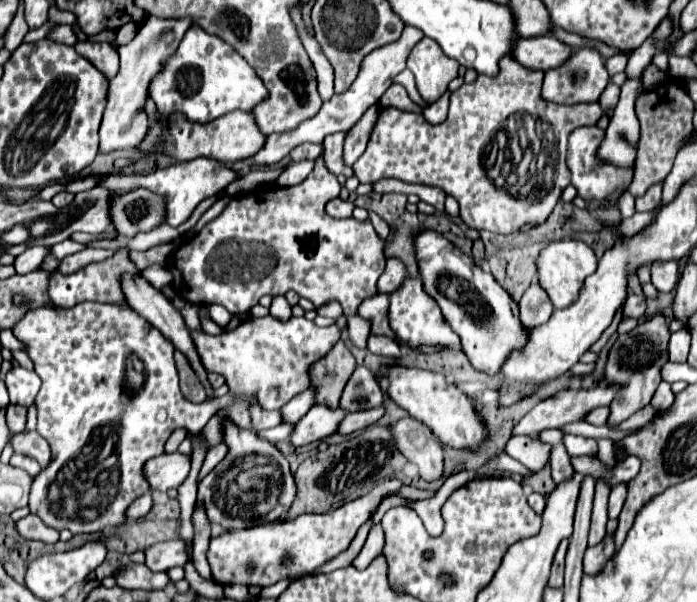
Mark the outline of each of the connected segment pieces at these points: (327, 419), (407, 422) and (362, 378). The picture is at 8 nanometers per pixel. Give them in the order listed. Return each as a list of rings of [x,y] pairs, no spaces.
[[[313,406],[299,422],[293,424],[293,430],[289,434],[289,442],[299,448],[311,442],[317,442],[321,438],[327,438],[331,434],[335,434],[337,424],[341,422],[341,418],[345,416],[345,412],[341,408],[337,410],[329,410],[325,406]]]
[[[403,418],[391,428],[397,448],[421,470],[423,480],[433,482],[443,478],[443,448],[425,424],[413,418]]]
[[[357,366],[343,390],[341,408],[345,412],[357,412],[357,410],[369,410],[381,404],[383,404],[383,392],[379,388],[377,378],[367,368]]]

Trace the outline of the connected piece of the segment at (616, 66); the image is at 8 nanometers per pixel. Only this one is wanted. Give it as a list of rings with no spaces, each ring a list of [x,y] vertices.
[[[619,54],[619,56],[613,56],[613,58],[607,58],[605,66],[607,66],[609,78],[613,78],[615,74],[619,74],[619,72],[623,72],[623,70],[625,70],[625,66],[627,66],[627,58],[625,58],[623,54]]]

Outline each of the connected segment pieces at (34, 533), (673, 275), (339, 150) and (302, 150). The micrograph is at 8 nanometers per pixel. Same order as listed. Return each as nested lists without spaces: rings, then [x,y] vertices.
[[[29,514],[23,520],[19,520],[17,530],[27,540],[41,540],[41,542],[47,542],[47,544],[55,544],[59,540],[59,532],[45,526],[41,522],[41,518],[35,516],[35,514]]]
[[[657,262],[651,264],[651,282],[659,292],[671,292],[681,278],[677,262]]]
[[[345,132],[329,134],[325,138],[325,166],[333,174],[345,174],[347,178],[353,176],[353,168],[343,162],[343,142],[345,142]]]
[[[301,144],[297,148],[291,150],[291,160],[293,162],[301,162],[301,160],[315,160],[321,154],[323,146],[321,144]]]

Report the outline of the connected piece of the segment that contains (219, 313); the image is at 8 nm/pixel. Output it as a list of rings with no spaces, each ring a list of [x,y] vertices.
[[[207,306],[209,308],[209,312],[211,312],[211,320],[213,322],[217,322],[219,326],[227,326],[229,322],[231,322],[231,314],[225,310],[225,308],[221,308],[221,306]]]

